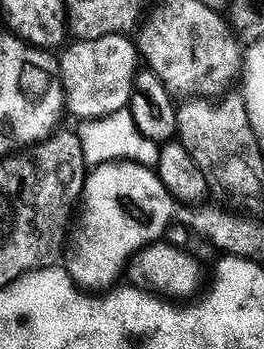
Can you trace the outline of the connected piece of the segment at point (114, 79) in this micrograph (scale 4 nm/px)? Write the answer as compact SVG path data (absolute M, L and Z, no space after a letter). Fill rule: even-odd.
M122 33L81 40L76 43L78 46L70 45L64 51L66 54L60 55L65 105L68 113L73 113L77 120L107 118L128 107L133 95L133 81L139 69L139 54L137 58L137 50L129 38Z

